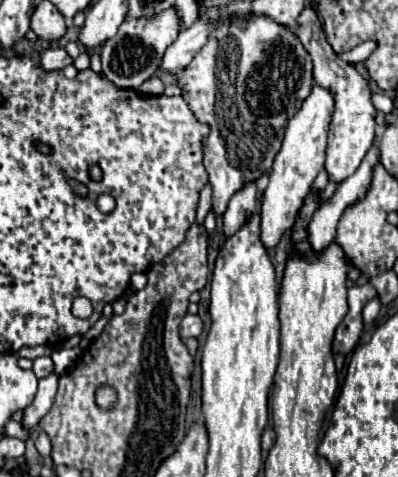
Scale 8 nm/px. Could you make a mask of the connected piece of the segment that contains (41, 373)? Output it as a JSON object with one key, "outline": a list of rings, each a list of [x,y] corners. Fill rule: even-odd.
{"outline":[[[41,356],[33,360],[33,372],[37,378],[45,378],[49,374],[53,374],[53,360],[51,356]]]}

